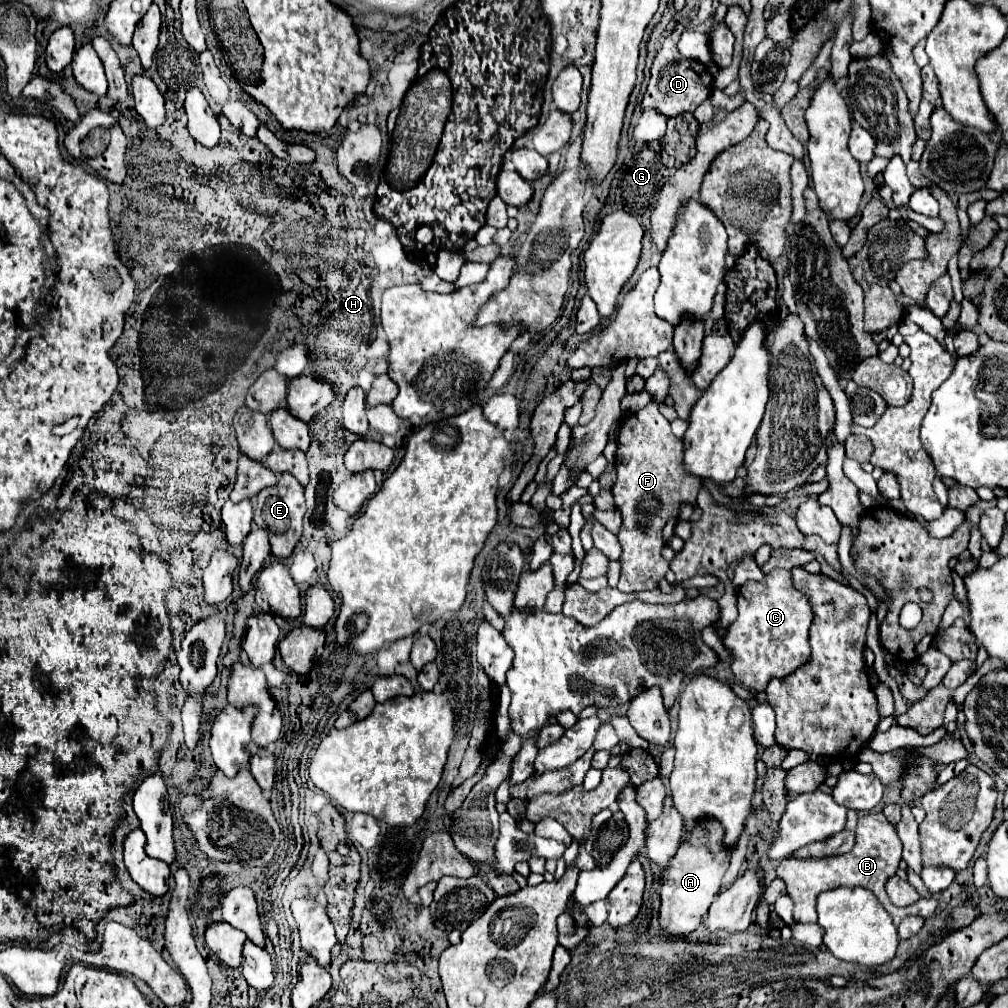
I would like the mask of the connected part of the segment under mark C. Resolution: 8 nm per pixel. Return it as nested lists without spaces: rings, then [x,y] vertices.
[[[774,569],[760,583],[744,583],[738,593],[738,619],[730,625],[724,645],[734,653],[732,673],[736,681],[752,691],[766,691],[770,679],[792,675],[810,659],[808,633],[814,611],[808,597],[792,585],[792,575],[786,569]]]

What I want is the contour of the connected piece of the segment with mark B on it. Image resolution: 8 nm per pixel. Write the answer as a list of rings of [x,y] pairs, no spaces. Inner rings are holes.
[[[872,811],[868,815],[862,815],[858,819],[858,827],[856,827],[856,843],[854,849],[850,853],[844,855],[830,855],[830,857],[822,857],[822,859],[796,859],[796,857],[786,857],[776,873],[778,877],[784,879],[786,887],[788,887],[788,895],[794,901],[794,919],[798,923],[816,923],[818,915],[816,915],[816,899],[822,891],[834,889],[834,887],[864,887],[870,889],[878,901],[884,905],[884,909],[896,919],[904,919],[906,915],[920,915],[926,919],[933,915],[938,906],[935,898],[920,898],[916,903],[908,907],[894,907],[884,891],[884,883],[888,877],[896,875],[898,871],[898,861],[902,859],[902,843],[900,837],[896,833],[896,827],[892,823],[888,823],[888,819],[884,819],[882,811]]]

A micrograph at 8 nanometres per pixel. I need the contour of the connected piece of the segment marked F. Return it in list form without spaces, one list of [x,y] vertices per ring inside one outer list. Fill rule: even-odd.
[[[650,403],[636,413],[628,413],[620,425],[616,455],[618,479],[612,487],[612,495],[624,519],[618,533],[624,549],[620,559],[622,575],[618,589],[624,593],[658,587],[658,581],[668,571],[668,561],[662,559],[660,549],[668,545],[674,535],[680,505],[696,503],[702,483],[698,477],[684,473],[682,451],[682,441],[674,437],[668,419],[658,411],[656,403]]]

